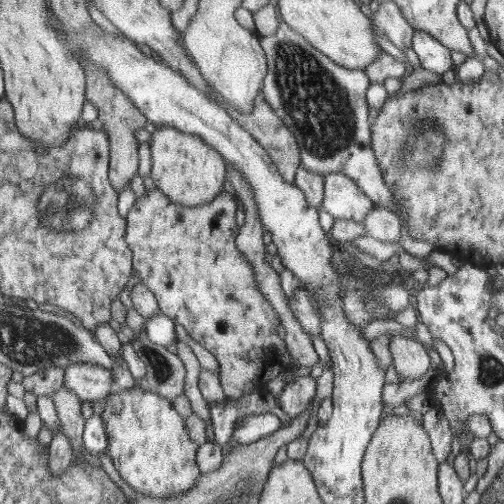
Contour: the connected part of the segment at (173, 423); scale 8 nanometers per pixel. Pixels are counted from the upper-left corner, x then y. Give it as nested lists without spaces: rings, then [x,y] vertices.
[[[134,386],[130,390],[112,392],[105,398],[102,419],[106,423],[108,434],[108,450],[118,470],[120,478],[138,494],[144,494],[154,499],[176,498],[187,494],[197,486],[202,473],[197,463],[199,446],[188,434],[186,420],[174,409],[173,402],[161,397],[158,393],[142,390]]]

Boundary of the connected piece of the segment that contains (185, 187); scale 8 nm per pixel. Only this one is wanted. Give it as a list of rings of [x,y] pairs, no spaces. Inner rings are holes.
[[[164,126],[155,128],[152,133],[150,176],[155,188],[163,191],[172,202],[190,207],[208,204],[222,193],[226,184],[223,156],[200,136]]]

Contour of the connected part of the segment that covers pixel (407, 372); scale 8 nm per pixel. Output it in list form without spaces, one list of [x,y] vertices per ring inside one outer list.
[[[394,335],[390,339],[390,354],[397,374],[405,379],[419,379],[430,366],[430,358],[426,349],[418,341],[408,340],[403,335]]]

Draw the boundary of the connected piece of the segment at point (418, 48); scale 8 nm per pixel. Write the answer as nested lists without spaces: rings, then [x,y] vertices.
[[[416,30],[411,48],[418,55],[421,66],[426,70],[442,75],[444,72],[450,72],[450,66],[452,66],[450,50],[444,47],[438,39]]]

